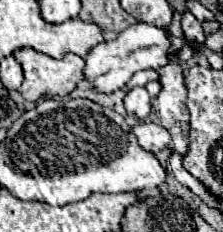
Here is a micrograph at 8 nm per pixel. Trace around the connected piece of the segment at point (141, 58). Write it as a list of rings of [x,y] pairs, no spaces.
[[[134,23],[128,29],[124,29],[116,39],[104,41],[88,53],[84,75],[96,91],[112,93],[116,89],[122,89],[136,71],[150,69],[150,67],[152,69],[164,67],[164,63],[168,63],[172,55],[178,55],[178,51],[184,45],[192,45],[192,49],[198,51],[198,45],[186,37],[174,37],[166,29],[160,29],[148,23]]]

